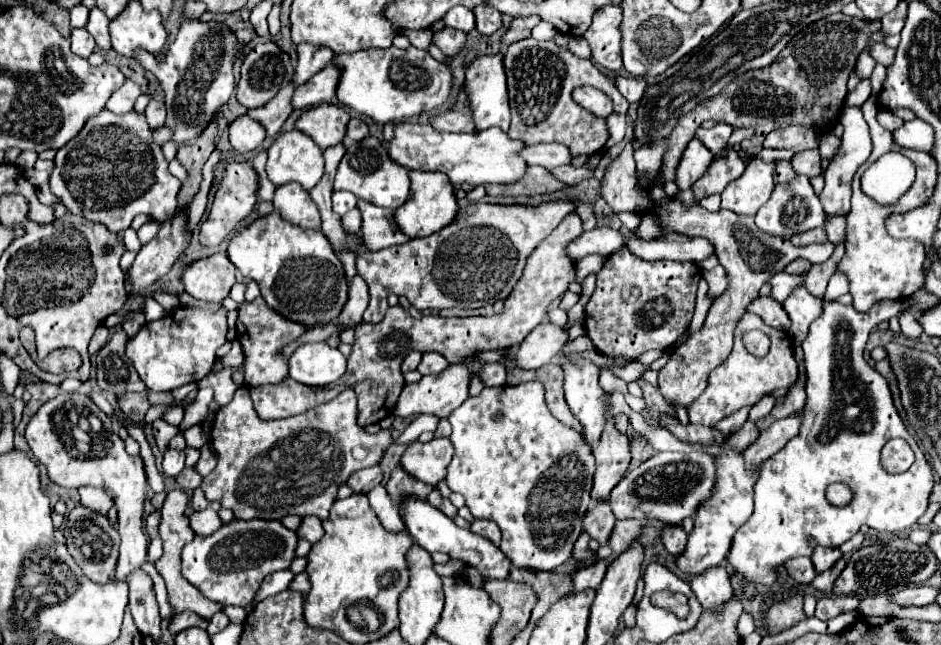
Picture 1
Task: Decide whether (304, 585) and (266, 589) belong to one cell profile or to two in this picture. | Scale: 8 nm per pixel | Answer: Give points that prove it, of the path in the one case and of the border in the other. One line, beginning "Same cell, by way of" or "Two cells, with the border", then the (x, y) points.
Two cells, with the border (289, 588), (290, 583), (294, 580), (295, 574)

